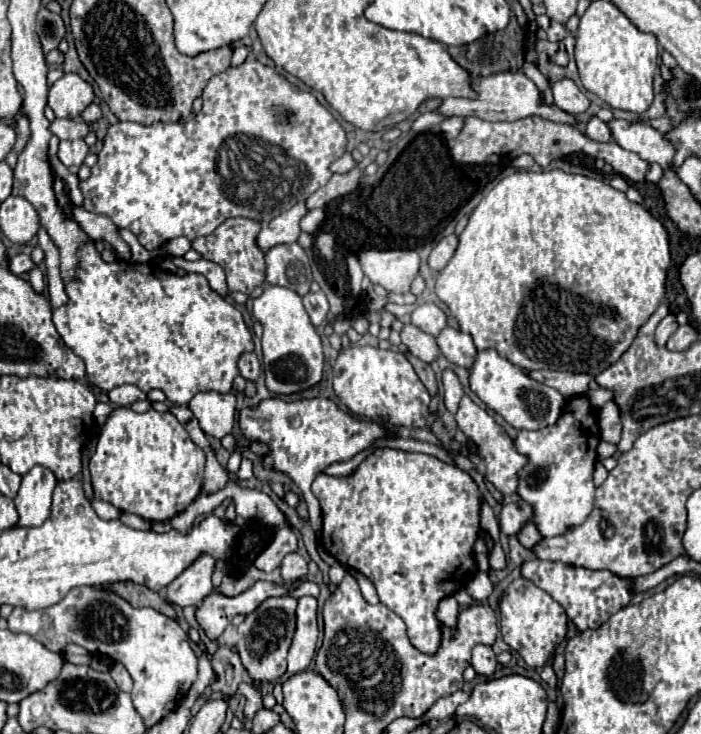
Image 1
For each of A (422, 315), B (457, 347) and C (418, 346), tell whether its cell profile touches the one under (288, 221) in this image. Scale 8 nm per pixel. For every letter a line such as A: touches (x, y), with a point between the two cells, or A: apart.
A: apart
B: apart
C: apart

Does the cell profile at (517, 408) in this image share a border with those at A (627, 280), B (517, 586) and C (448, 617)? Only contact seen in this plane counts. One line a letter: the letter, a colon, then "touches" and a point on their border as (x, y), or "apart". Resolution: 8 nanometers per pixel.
A: touches (505, 358)
B: apart
C: apart

